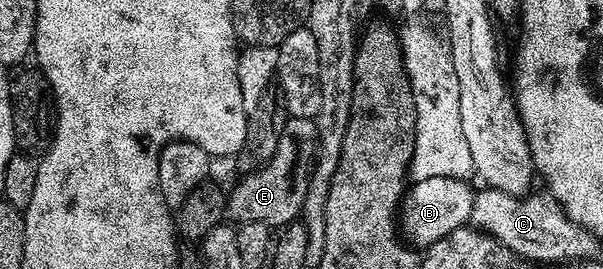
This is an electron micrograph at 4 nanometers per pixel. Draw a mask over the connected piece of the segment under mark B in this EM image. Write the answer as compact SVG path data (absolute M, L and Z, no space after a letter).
M428 178L413 182L402 197L399 209L399 230L402 237L414 247L426 248L439 238L464 227L470 218L475 192L464 179Z

